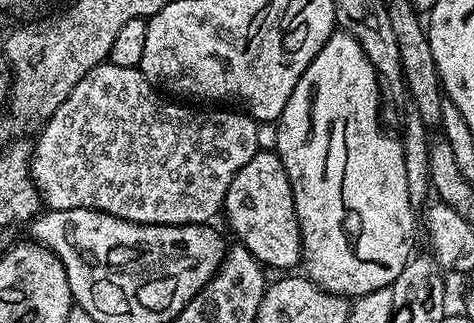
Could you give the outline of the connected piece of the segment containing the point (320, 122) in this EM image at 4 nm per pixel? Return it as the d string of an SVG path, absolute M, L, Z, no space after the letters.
M342 30L336 31L327 39L325 46L321 46L317 58L313 58L313 62L309 62L309 66L305 70L305 74L301 74L297 86L293 86L293 94L289 94L289 102L285 102L285 110L278 118L277 127L279 132L274 151L279 153L281 162L285 166L285 174L289 174L293 202L297 210L297 222L301 230L301 242L303 243L302 259L305 264L307 260L306 275L317 286L348 298L354 296L361 298L373 290L390 288L391 283L397 278L397 274L401 274L401 270L405 270L405 266L411 261L411 257L416 251L415 216L417 216L417 210L409 202L402 143L396 137L394 140L393 137L383 133L385 128L381 123L379 80L375 76L369 58L365 58L365 50L361 50L361 46L349 33Z

